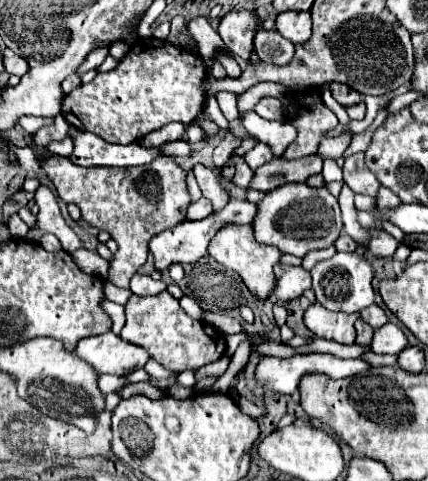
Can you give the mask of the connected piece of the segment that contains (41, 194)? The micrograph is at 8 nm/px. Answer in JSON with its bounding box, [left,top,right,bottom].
[24,185,82,253]

